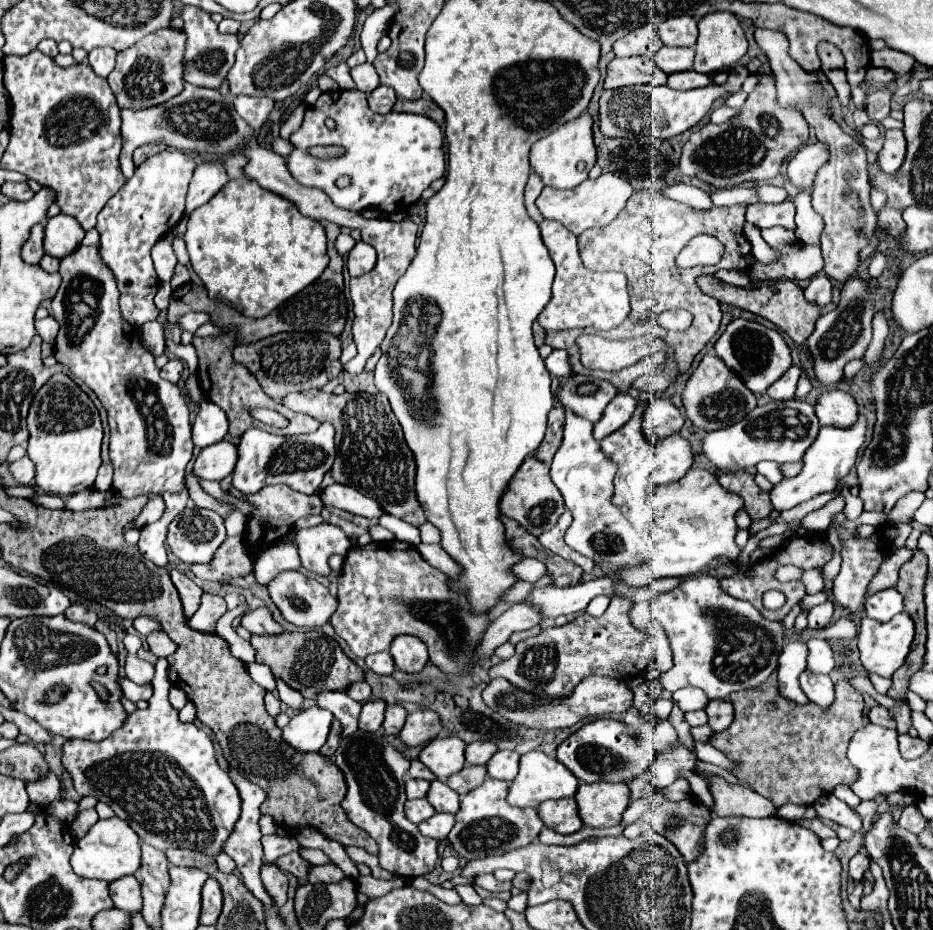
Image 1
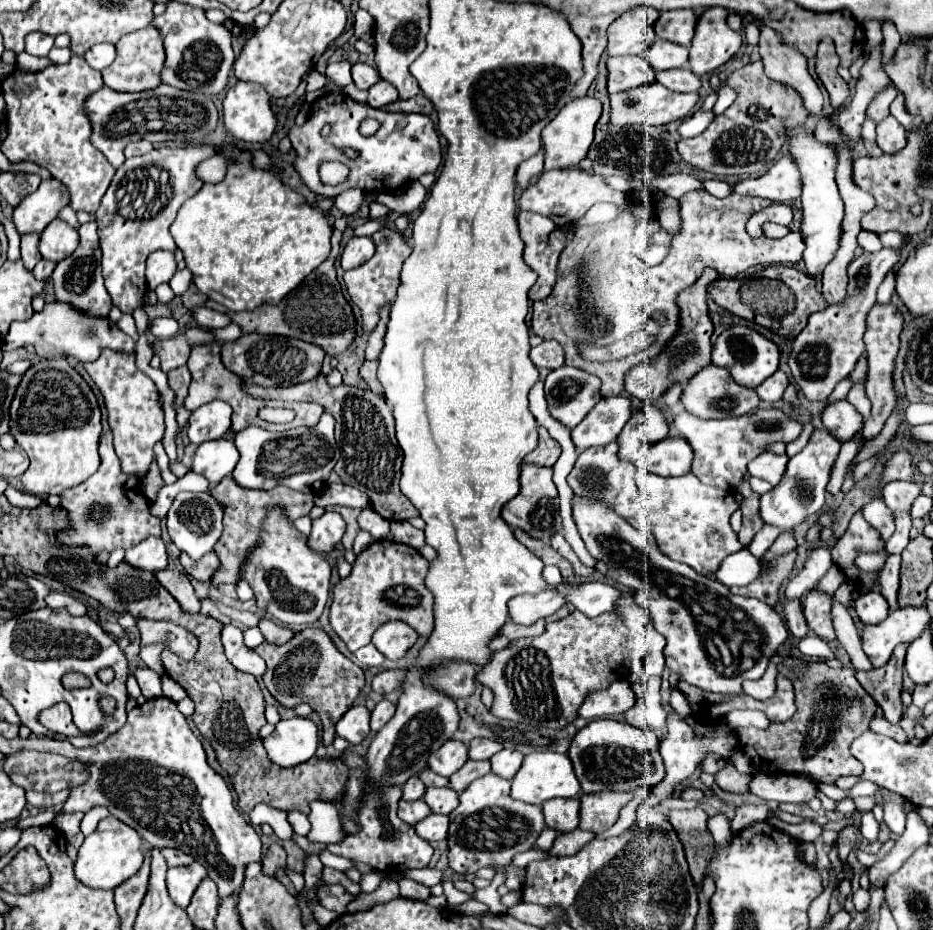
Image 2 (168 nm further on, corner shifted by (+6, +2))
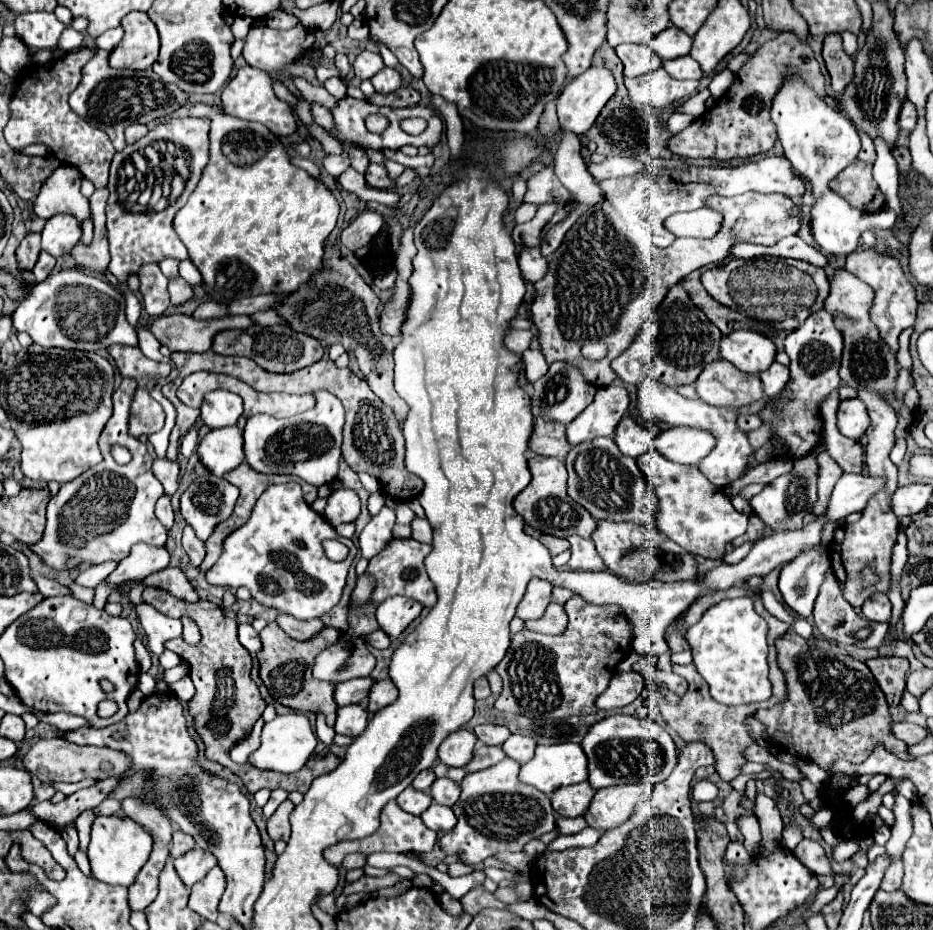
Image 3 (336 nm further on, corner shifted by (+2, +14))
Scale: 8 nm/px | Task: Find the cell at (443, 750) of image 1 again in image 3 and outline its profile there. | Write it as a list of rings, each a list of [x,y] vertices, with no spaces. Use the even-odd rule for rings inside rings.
[[[457,730],[445,738],[445,742],[439,746],[439,760],[445,766],[465,766],[473,758],[473,746],[477,738],[469,730]]]

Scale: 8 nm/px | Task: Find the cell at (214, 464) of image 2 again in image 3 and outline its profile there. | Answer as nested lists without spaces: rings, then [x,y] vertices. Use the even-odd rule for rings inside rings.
[[[237,426],[209,430],[199,442],[197,454],[215,476],[223,476],[243,462],[243,432]]]

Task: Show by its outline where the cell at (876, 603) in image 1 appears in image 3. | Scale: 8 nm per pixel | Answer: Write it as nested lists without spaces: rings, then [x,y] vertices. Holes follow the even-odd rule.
[[[873,594],[863,604],[863,616],[873,622],[889,622],[891,618],[891,602],[887,594]]]

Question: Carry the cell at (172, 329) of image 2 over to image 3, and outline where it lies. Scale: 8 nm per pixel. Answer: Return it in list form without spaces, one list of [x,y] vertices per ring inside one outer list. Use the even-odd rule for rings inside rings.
[[[145,264],[137,272],[141,282],[143,306],[149,316],[161,316],[169,308],[169,292],[167,292],[167,276],[161,274],[157,264]]]

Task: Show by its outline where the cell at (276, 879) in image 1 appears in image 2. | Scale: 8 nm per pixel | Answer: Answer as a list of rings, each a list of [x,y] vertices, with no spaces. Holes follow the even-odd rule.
[[[279,842],[271,844],[271,846],[267,848],[265,858],[263,858],[263,870],[265,870],[265,874],[275,876],[275,872],[285,866],[285,858],[287,858],[285,848],[283,848]]]

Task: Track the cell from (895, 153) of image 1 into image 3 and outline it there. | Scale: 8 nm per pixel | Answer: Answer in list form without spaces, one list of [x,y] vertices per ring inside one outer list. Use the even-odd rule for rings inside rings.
[[[903,102],[901,112],[899,112],[899,128],[911,132],[915,128],[915,122],[917,122],[917,114],[915,114],[913,104],[911,102]]]

